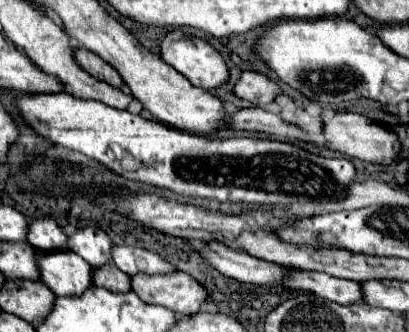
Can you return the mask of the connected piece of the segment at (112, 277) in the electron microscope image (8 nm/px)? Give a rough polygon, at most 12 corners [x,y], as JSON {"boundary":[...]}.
{"boundary":[[114,263],[94,269],[94,285],[128,293],[132,277]]}

